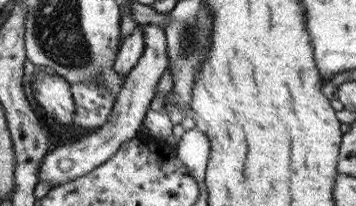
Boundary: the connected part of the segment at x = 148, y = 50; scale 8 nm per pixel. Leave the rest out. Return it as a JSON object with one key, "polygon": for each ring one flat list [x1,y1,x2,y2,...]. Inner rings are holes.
{"polygon":[[140,23,142,26,144,47,142,55,136,65,125,75,121,90,115,97,112,111,105,125,91,134,84,136,70,144,57,146,47,151,37,169,37,181,48,182,50,187,62,185,88,173,98,167,103,161,112,157,124,141,136,137,145,113,149,110,150,99,154,97,156,84,163,72,167,69,167,49,163,30,154,23]]}

